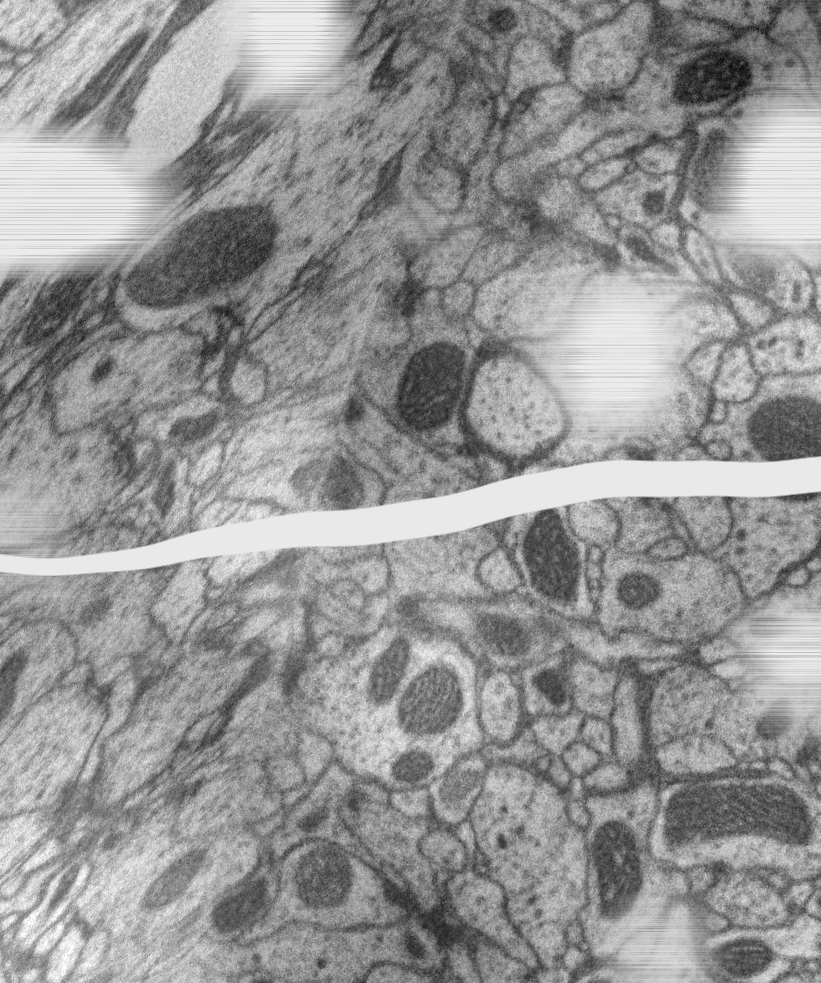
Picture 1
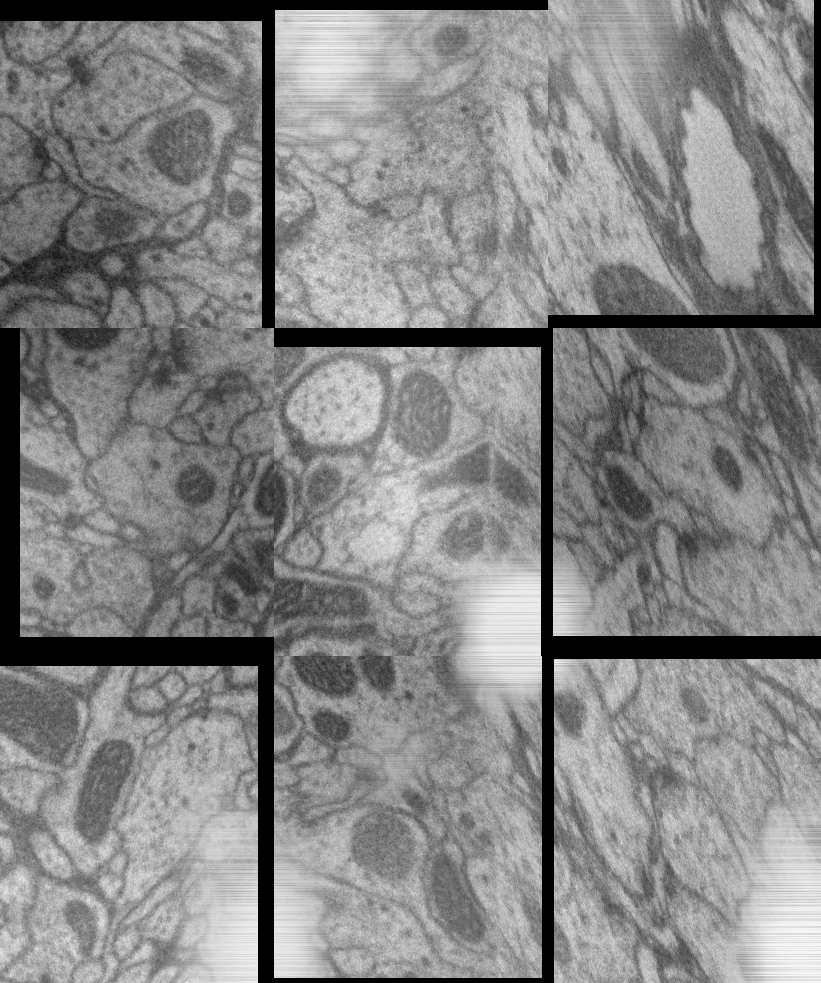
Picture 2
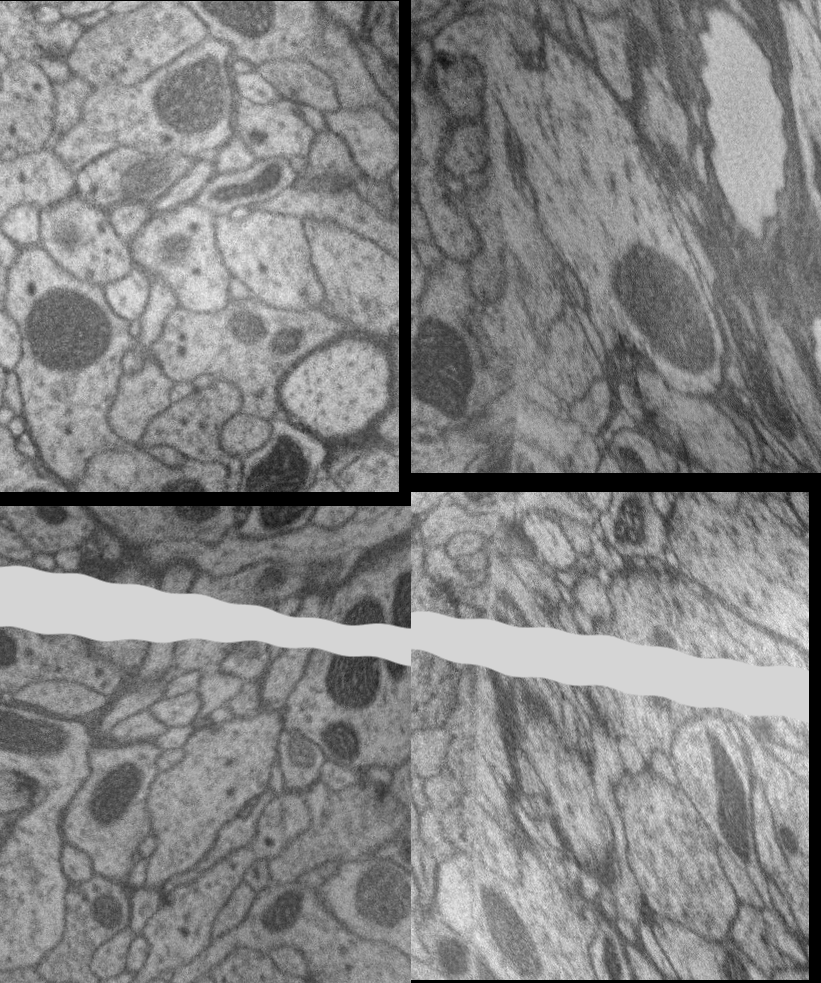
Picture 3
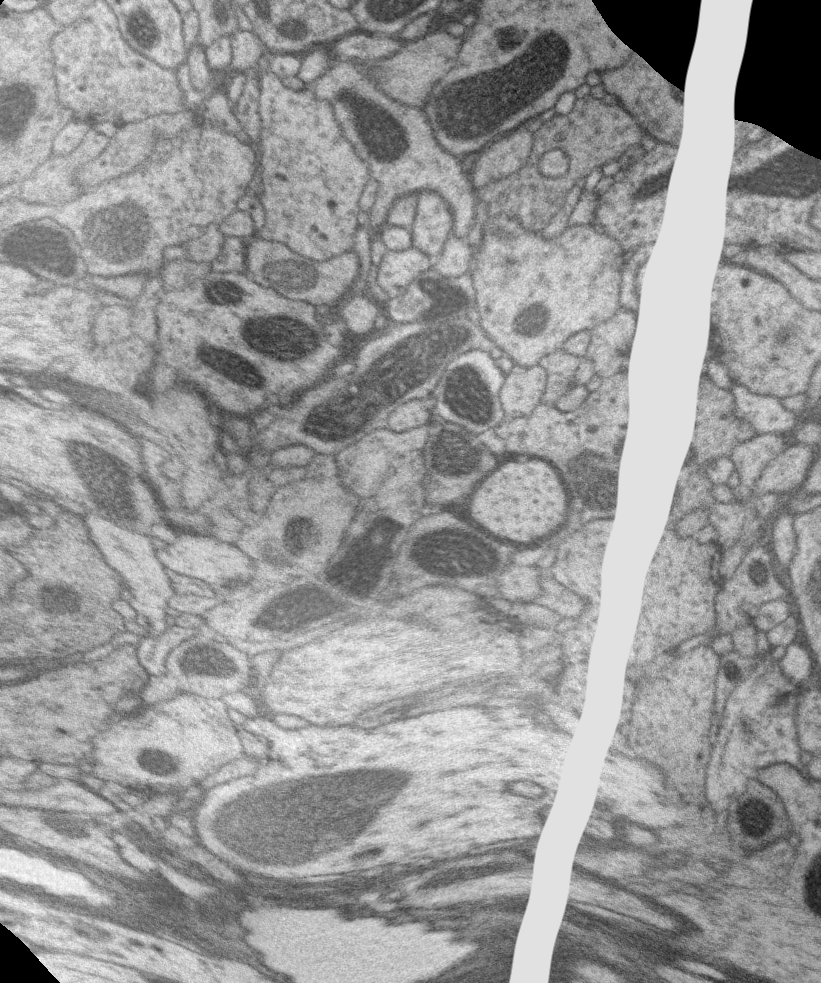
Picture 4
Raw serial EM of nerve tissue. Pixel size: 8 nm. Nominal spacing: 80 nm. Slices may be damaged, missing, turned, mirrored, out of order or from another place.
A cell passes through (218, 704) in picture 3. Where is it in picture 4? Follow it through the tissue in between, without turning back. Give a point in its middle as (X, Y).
(397, 270)

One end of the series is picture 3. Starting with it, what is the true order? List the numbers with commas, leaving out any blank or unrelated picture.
3, 1, 2, 4

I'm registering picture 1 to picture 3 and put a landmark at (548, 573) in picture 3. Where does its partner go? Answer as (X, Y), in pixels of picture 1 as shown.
(235, 590)

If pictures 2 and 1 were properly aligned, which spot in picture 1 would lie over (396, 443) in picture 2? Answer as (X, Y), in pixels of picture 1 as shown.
(443, 420)

